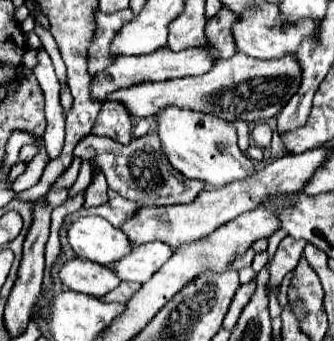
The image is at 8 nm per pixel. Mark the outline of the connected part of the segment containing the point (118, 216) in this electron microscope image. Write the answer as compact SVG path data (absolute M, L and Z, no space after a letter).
M112 197L108 203L100 205L100 207L92 207L92 209L80 209L80 215L100 215L106 221L110 221L114 227L124 225L128 219L132 219L136 215L136 211L140 209L138 203L134 201L126 201L126 197Z

